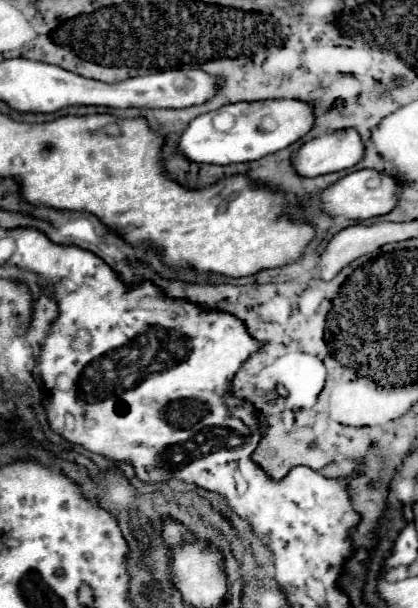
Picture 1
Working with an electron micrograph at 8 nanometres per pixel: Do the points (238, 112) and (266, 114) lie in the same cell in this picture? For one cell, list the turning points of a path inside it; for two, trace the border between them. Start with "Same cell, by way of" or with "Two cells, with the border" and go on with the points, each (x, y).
Same cell, by way of (252, 109)

